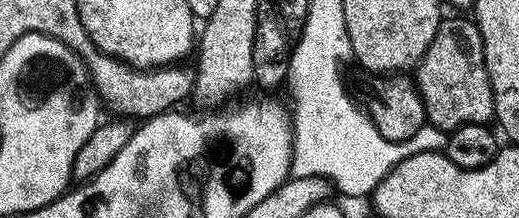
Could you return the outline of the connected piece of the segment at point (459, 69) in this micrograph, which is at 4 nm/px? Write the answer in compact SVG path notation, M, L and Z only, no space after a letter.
M442 19L431 46L427 46L423 58L417 63L415 83L425 107L426 121L432 127L452 130L464 124L489 124L494 119L485 47L481 32L472 19Z

